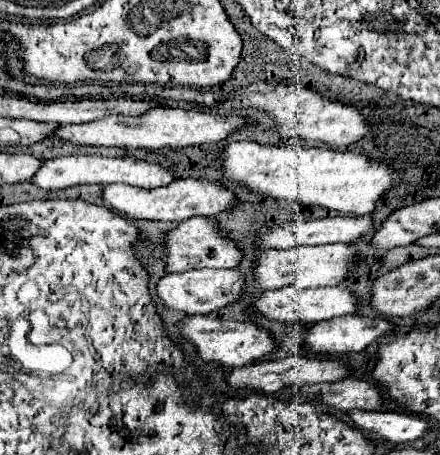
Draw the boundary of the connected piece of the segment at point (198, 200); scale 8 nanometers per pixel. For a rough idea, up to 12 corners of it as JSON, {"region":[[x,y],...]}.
{"region":[[209,180],[171,186],[103,186],[125,218],[183,222],[233,206],[233,192]]}

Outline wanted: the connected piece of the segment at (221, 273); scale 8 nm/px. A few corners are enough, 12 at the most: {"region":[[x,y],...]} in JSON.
{"region":[[231,270],[165,274],[157,294],[167,308],[209,314],[241,294]]}

